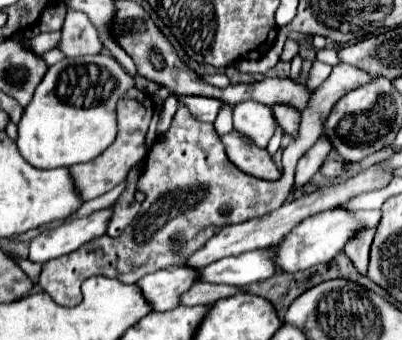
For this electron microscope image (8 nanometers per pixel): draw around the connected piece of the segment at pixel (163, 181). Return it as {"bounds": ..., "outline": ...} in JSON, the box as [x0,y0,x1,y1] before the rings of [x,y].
{"bounds":[39,63,377,307],"outline":[[[345,63],[333,67],[323,85],[313,91],[309,109],[301,113],[299,135],[283,151],[283,177],[273,183],[239,171],[227,159],[223,143],[217,137],[213,125],[197,121],[189,109],[181,105],[169,131],[161,135],[147,153],[143,167],[145,175],[141,175],[137,183],[137,189],[147,197],[141,203],[141,211],[133,223],[117,239],[105,235],[89,241],[89,245],[83,245],[65,257],[43,263],[39,285],[53,297],[55,303],[63,307],[75,307],[83,299],[81,283],[93,275],[119,279],[121,283],[137,283],[141,277],[159,269],[185,265],[187,259],[197,249],[201,249],[201,245],[205,245],[217,229],[225,225],[237,225],[241,221],[249,221],[279,209],[291,193],[295,165],[299,157],[321,137],[323,121],[329,115],[329,109],[345,93],[375,79],[377,77],[369,77],[369,73]]]}

